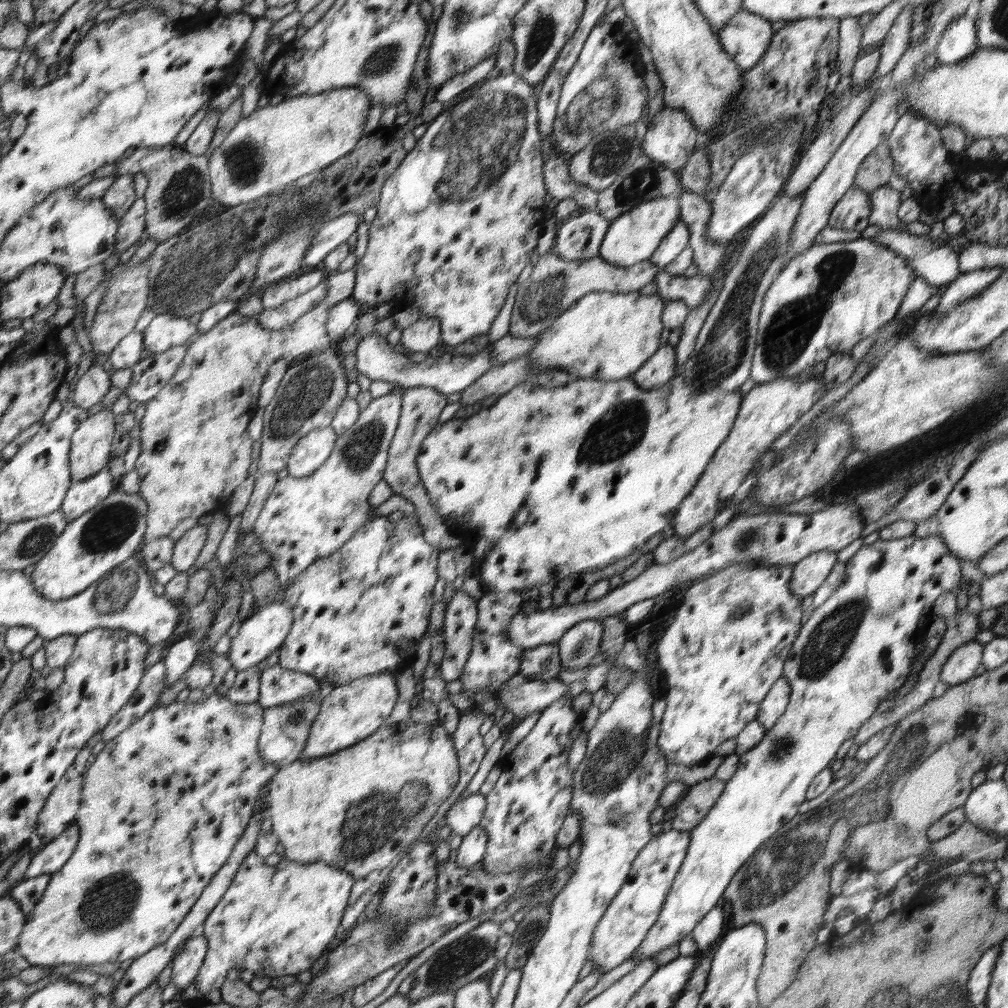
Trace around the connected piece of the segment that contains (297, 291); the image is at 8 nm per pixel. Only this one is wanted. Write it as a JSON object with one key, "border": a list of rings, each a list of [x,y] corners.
{"border":[[[316,267],[300,273],[300,276],[291,276],[291,278],[281,280],[279,283],[269,284],[260,293],[263,308],[276,308],[284,302],[293,300],[293,298],[318,286],[327,277],[327,274],[327,271],[322,267]]]}

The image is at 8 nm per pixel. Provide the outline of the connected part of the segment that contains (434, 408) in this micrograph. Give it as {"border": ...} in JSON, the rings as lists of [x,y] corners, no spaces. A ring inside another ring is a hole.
{"border":[[[429,386],[405,389],[402,395],[402,416],[399,416],[399,423],[390,443],[387,465],[384,471],[384,480],[390,485],[393,494],[403,496],[413,504],[413,512],[424,527],[426,539],[440,550],[456,549],[461,542],[449,535],[449,526],[445,524],[443,516],[437,513],[436,507],[431,503],[427,490],[422,484],[416,459],[422,441],[433,430],[433,427],[439,423],[441,412],[448,406],[446,399],[447,395]]]}

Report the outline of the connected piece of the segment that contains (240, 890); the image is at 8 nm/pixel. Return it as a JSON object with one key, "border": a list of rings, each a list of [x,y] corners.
{"border":[[[254,850],[245,858],[239,867],[239,872],[233,879],[232,886],[225,897],[220,901],[207,920],[205,934],[210,939],[210,950],[200,974],[195,980],[200,999],[207,1003],[208,994],[212,990],[224,988],[228,980],[228,972],[237,967],[240,971],[252,970],[258,978],[274,978],[279,976],[298,975],[305,970],[310,970],[312,965],[328,942],[334,938],[336,928],[340,926],[340,918],[344,908],[348,906],[350,888],[354,884],[351,873],[322,861],[315,863],[292,862],[286,858],[274,866],[264,863],[264,858],[258,856]]]}

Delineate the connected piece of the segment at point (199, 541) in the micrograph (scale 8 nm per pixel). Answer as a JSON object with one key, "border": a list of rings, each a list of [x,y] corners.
{"border":[[[200,524],[177,540],[173,565],[180,571],[190,570],[195,566],[208,542],[208,525]]]}

